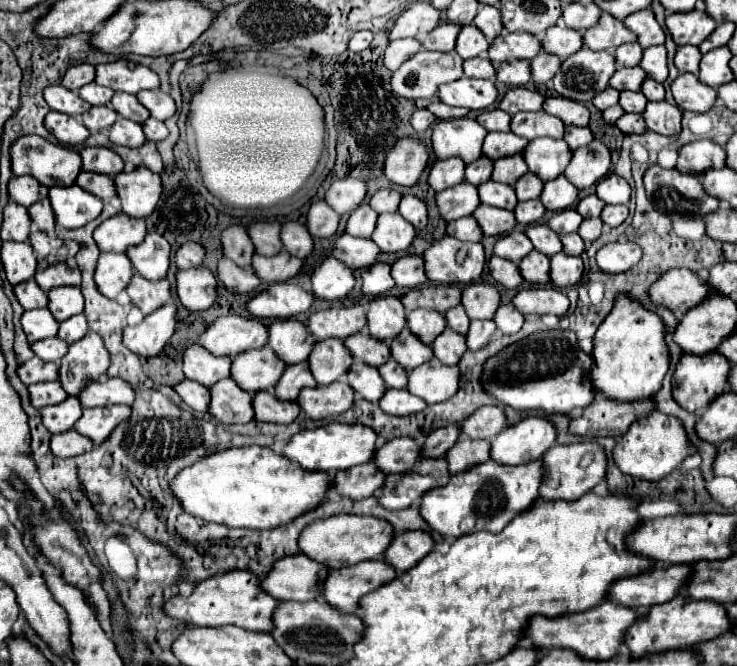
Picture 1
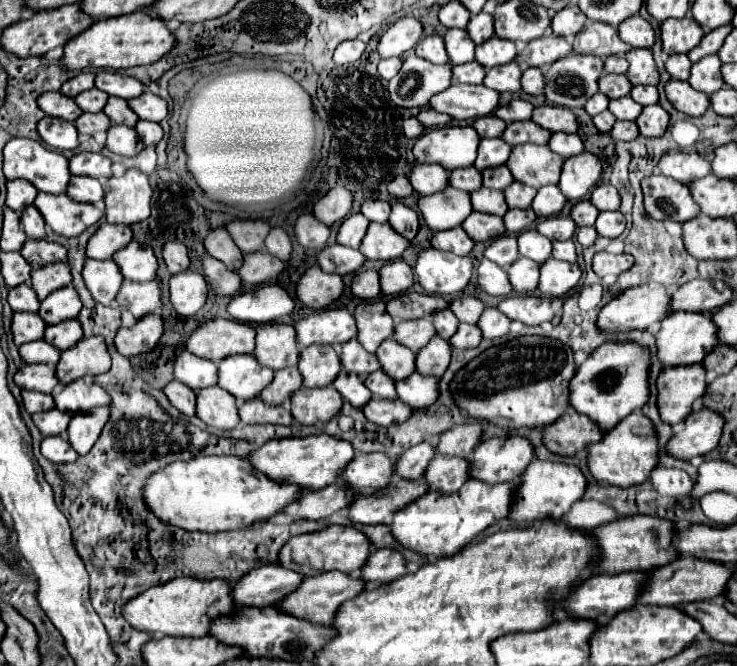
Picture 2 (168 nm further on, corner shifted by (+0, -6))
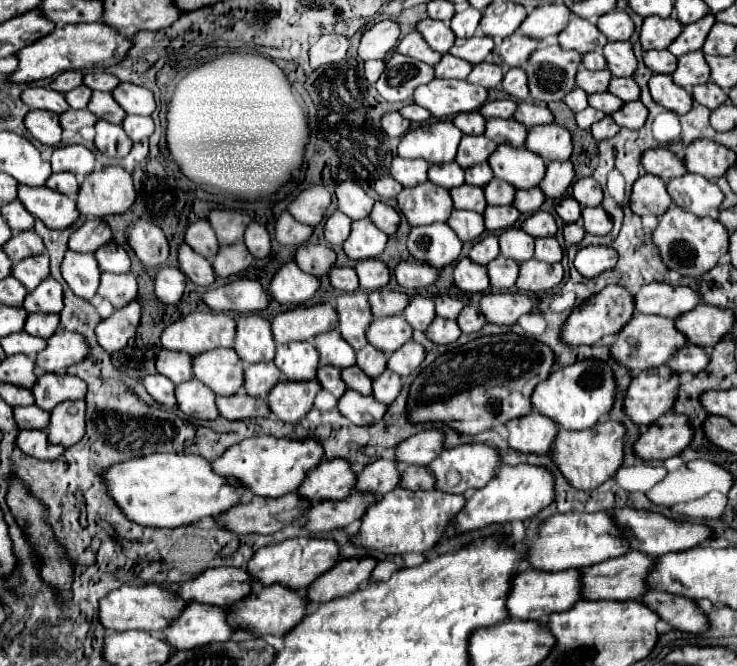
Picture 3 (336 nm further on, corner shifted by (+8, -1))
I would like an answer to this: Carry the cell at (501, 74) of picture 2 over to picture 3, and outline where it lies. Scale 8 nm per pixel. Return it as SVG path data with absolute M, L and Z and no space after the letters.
M478 63L472 67L470 75L468 75L468 83L474 83L474 85L480 85L480 87L486 87L486 89L492 89L492 87L498 87L502 83L502 69L492 65L492 63Z

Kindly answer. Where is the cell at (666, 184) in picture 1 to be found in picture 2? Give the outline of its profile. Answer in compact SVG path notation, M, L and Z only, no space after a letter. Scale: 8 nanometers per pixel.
M648 176L642 180L642 192L646 212L656 220L686 222L700 214L700 206L694 204L690 188L672 178Z

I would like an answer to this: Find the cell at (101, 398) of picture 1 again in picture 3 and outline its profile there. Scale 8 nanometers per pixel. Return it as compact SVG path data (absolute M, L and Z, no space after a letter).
M42 373L36 383L32 385L32 395L36 399L36 405L44 411L52 411L62 401L72 399L84 399L86 395L86 383L72 375L60 375L60 373Z

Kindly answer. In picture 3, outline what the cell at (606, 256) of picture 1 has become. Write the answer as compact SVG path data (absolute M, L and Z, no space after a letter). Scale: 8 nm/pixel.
M590 245L582 247L574 259L574 267L582 277L598 277L600 273L612 269L618 261L618 255L612 247Z

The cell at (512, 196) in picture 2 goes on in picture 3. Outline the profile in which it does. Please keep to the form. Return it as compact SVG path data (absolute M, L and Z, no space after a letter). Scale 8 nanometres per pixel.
M492 179L482 189L484 189L488 205L510 205L514 201L514 193L516 193L516 189L512 185L508 185L500 179Z

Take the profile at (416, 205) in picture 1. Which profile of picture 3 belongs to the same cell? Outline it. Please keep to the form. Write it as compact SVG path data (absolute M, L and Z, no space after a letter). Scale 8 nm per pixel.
M382 201L374 203L372 213L370 213L368 219L370 219L372 223L376 223L376 227L378 227L380 231L384 231L386 235L394 235L394 231L398 229L398 223L400 223L398 211L396 211L394 207L382 203Z

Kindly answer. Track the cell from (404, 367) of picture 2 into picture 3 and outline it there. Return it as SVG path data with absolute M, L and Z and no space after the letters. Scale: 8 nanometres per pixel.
M366 345L366 347L362 347L362 349L356 353L356 365L358 365L364 373L368 373L372 379L386 369L386 359L388 359L388 355L382 353L382 351L378 351L378 349L372 347L372 345Z

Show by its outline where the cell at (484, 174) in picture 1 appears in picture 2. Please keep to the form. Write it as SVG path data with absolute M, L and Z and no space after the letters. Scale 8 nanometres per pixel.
M474 166L468 168L458 168L450 172L450 186L462 192L474 192L478 188L482 188L482 172L476 170Z

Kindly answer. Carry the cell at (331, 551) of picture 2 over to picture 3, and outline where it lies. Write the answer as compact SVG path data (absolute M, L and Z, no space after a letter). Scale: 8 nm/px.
M296 537L286 539L278 545L262 547L254 553L254 557L248 561L246 571L252 575L254 583L260 585L274 585L280 583L292 591L306 589L314 579L318 579L322 573L334 567L338 561L338 545L332 539L312 539L312 537Z

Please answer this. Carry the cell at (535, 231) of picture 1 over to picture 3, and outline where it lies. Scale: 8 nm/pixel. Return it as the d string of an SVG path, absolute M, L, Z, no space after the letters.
M518 227L502 231L498 241L500 241L500 253L508 259L514 259L516 263L524 263L534 257L534 237L530 237Z

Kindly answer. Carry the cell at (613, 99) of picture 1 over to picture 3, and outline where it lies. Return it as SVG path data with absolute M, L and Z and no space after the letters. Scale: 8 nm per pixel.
M574 87L574 89L564 97L564 103L566 103L574 113L578 113L578 111L582 111L582 109L588 107L588 95L586 95L584 91L580 91L578 87Z

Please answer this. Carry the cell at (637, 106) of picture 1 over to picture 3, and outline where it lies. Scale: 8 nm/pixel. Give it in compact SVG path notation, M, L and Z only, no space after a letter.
M604 91L604 93L594 93L594 95L590 95L590 97L588 97L588 103L590 103L590 107L600 109L600 111L604 111L606 115L610 115L610 113L618 111L624 101L618 99L616 95Z

